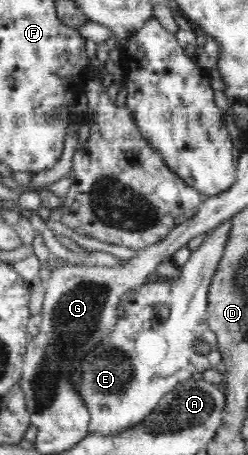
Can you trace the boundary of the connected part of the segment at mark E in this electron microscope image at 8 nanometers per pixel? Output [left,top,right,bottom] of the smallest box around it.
[71,219,231,435]

